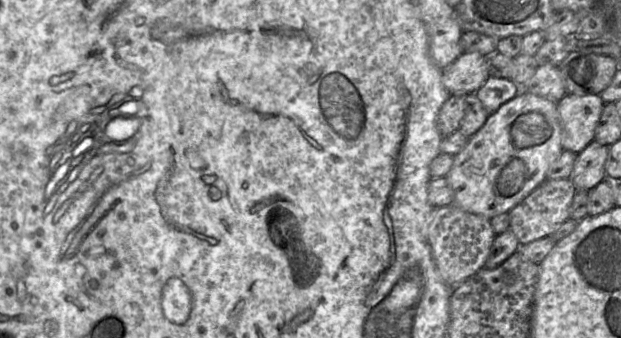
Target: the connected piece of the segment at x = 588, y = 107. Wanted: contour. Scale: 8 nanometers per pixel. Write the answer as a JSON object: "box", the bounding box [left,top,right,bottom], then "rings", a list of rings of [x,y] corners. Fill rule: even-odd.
{"box":[557,94,604,153],"rings":[[[565,94],[557,103],[562,125],[562,148],[580,153],[594,140],[604,102],[599,94]]]}

